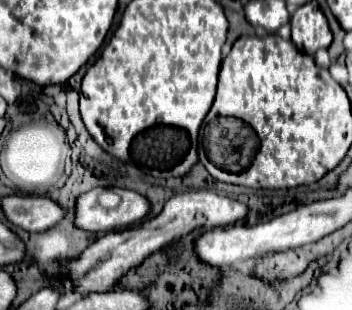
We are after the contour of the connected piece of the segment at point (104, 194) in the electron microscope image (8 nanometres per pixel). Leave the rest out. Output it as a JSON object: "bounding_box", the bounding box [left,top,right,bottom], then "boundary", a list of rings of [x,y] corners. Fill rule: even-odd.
{"bounding_box":[76,187,152,233],"boundary":[[[96,187],[84,195],[78,197],[76,201],[76,225],[94,231],[94,233],[106,233],[106,231],[118,231],[118,229],[128,229],[144,221],[152,211],[152,203],[148,197],[130,191],[130,189],[118,189],[118,187]]]}

